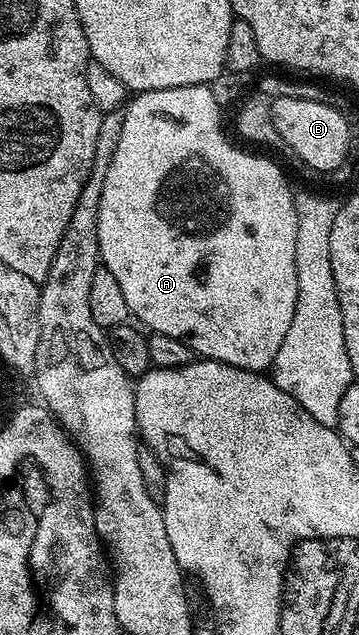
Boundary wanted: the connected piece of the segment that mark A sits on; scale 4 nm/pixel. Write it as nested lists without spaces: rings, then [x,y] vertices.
[[[209,86],[143,91],[135,94],[125,104],[124,110],[126,116],[123,132],[117,142],[116,153],[112,157],[100,196],[98,237],[101,266],[108,268],[112,277],[116,277],[120,289],[124,292],[124,301],[128,301],[131,316],[147,332],[176,337],[176,341],[184,341],[184,345],[192,348],[195,356],[204,359],[215,359],[233,367],[259,373],[273,368],[276,353],[280,353],[280,345],[284,345],[284,336],[292,325],[292,313],[296,313],[298,300],[295,192],[290,191],[289,185],[286,184],[285,173],[272,160],[265,159],[262,155],[253,155],[250,151],[241,151],[237,142],[230,143],[229,137],[222,132],[223,108],[216,105],[216,97],[212,97]]]

